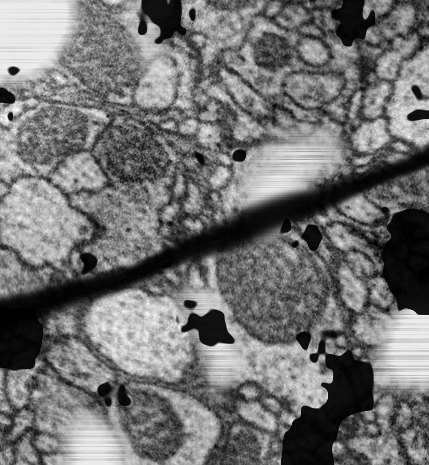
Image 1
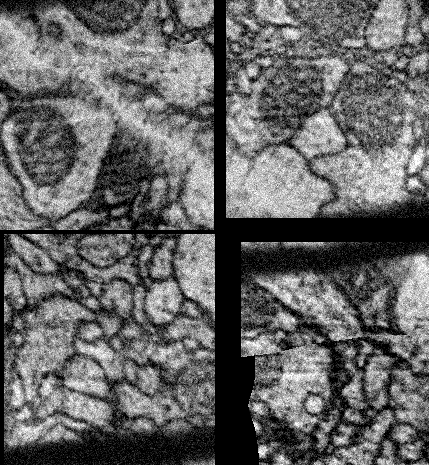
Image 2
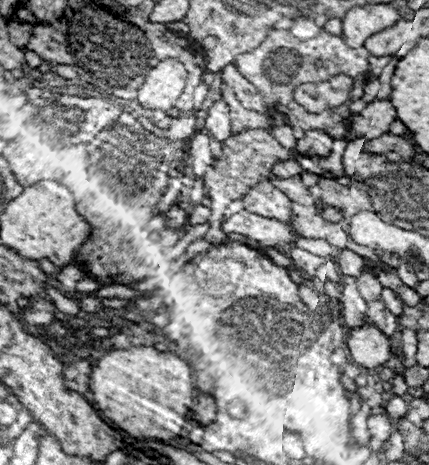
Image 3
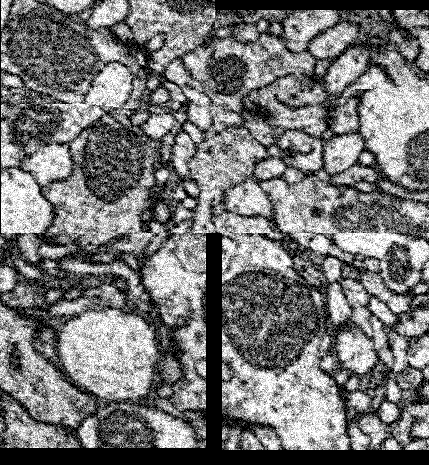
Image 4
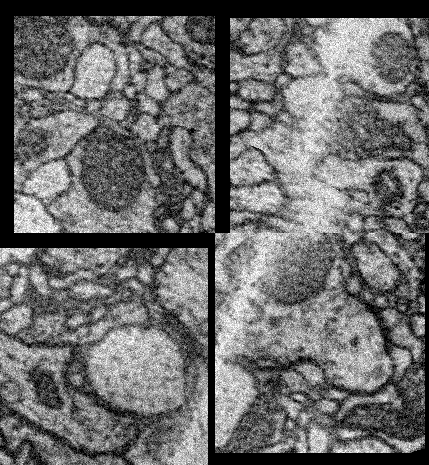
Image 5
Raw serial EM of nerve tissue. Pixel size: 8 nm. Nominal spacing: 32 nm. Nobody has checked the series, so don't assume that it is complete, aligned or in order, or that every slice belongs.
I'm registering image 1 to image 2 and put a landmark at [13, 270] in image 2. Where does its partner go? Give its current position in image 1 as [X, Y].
[220, 102]

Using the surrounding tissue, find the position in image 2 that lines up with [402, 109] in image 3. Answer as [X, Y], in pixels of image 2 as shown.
[187, 288]

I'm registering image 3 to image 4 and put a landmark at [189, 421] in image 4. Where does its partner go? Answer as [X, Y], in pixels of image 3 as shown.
[217, 463]

